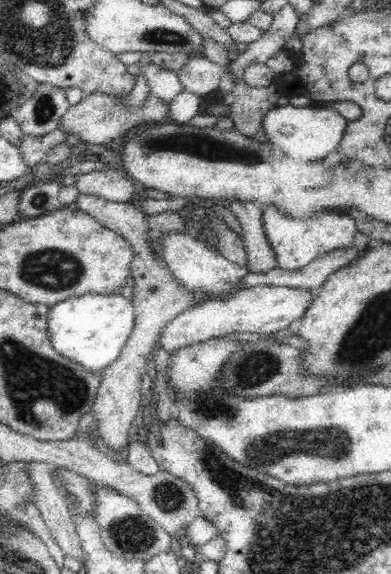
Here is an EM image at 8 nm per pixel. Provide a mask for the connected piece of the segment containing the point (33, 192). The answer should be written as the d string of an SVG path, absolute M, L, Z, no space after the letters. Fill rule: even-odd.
M47 181L36 182L29 186L18 200L20 218L39 217L65 208L57 199L60 188L61 185L57 182Z

